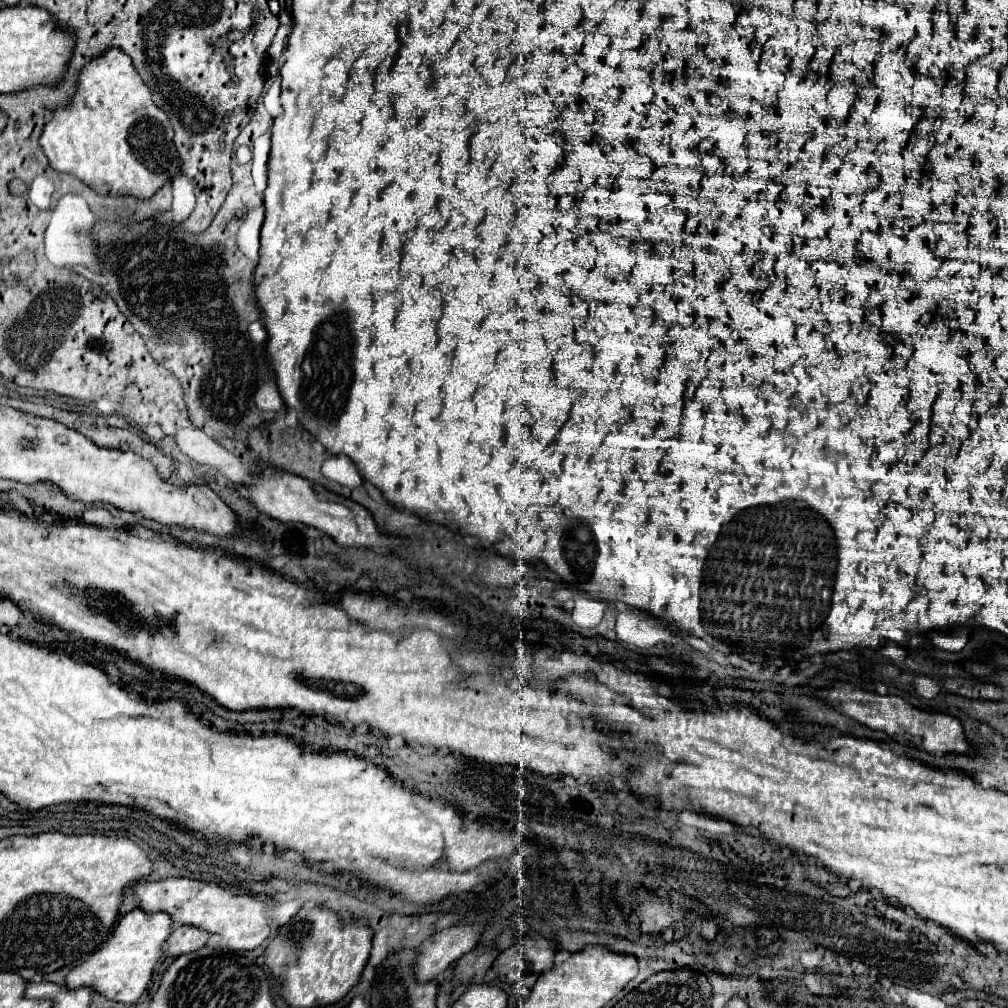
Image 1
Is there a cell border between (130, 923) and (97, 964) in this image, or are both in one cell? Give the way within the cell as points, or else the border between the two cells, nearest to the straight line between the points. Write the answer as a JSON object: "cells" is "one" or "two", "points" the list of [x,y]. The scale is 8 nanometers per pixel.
{"cells":"one","points":[[119,948]]}

